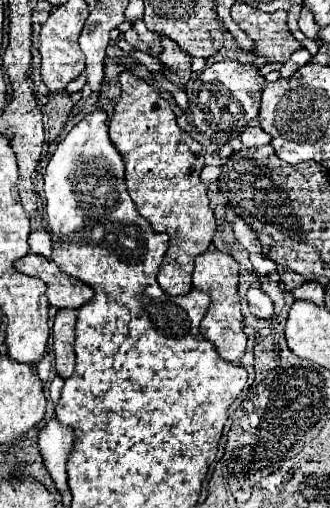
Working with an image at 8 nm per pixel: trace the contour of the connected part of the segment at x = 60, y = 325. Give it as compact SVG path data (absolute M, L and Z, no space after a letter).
M60 309L54 319L52 337L54 337L54 367L62 379L72 377L74 373L74 309Z

